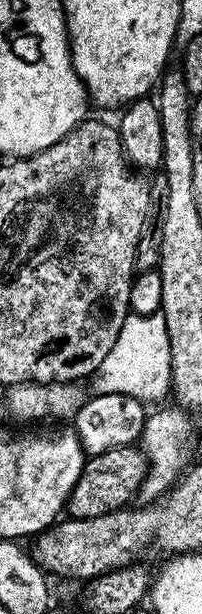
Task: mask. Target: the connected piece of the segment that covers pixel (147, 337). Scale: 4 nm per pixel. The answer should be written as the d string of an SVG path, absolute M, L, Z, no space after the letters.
M130 313L125 316L111 353L103 357L101 368L95 372L96 379L96 390L100 394L119 393L135 397L146 405L160 404L162 402L160 399L170 394L171 345L167 341L167 325L160 313L152 315Z

